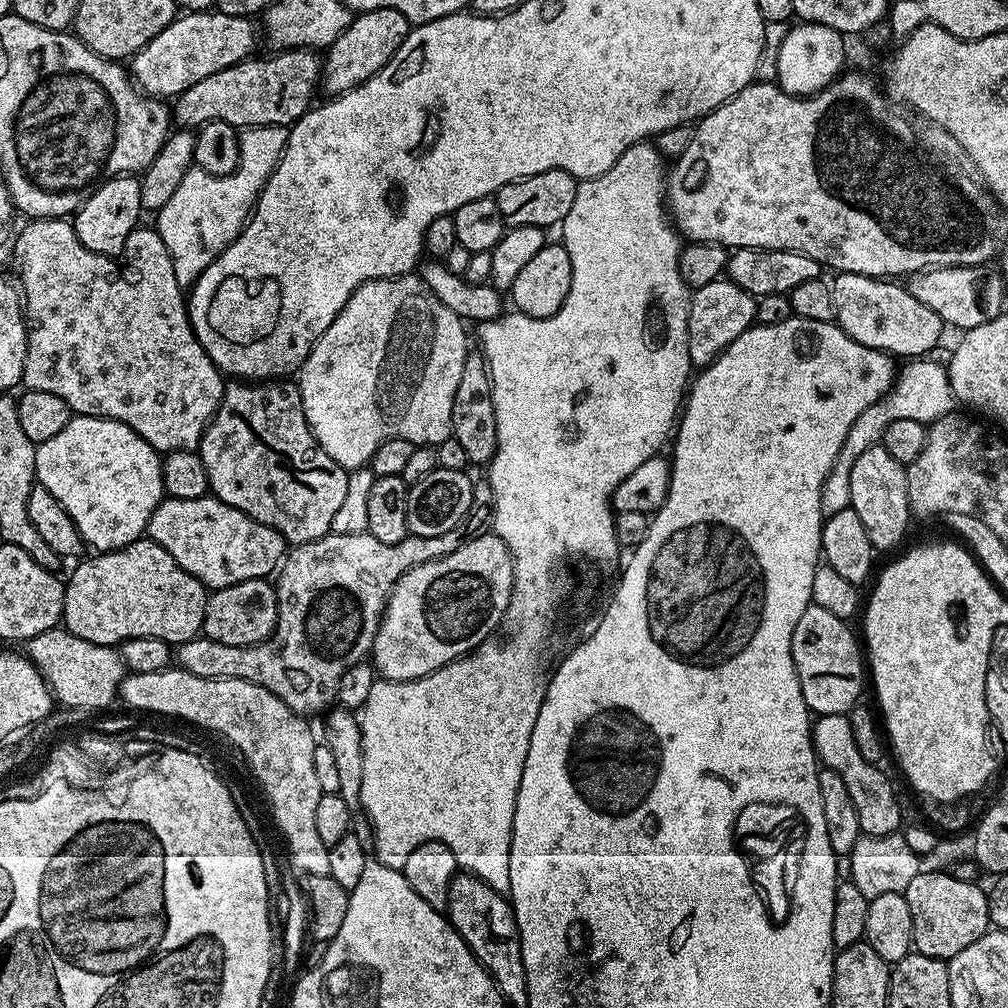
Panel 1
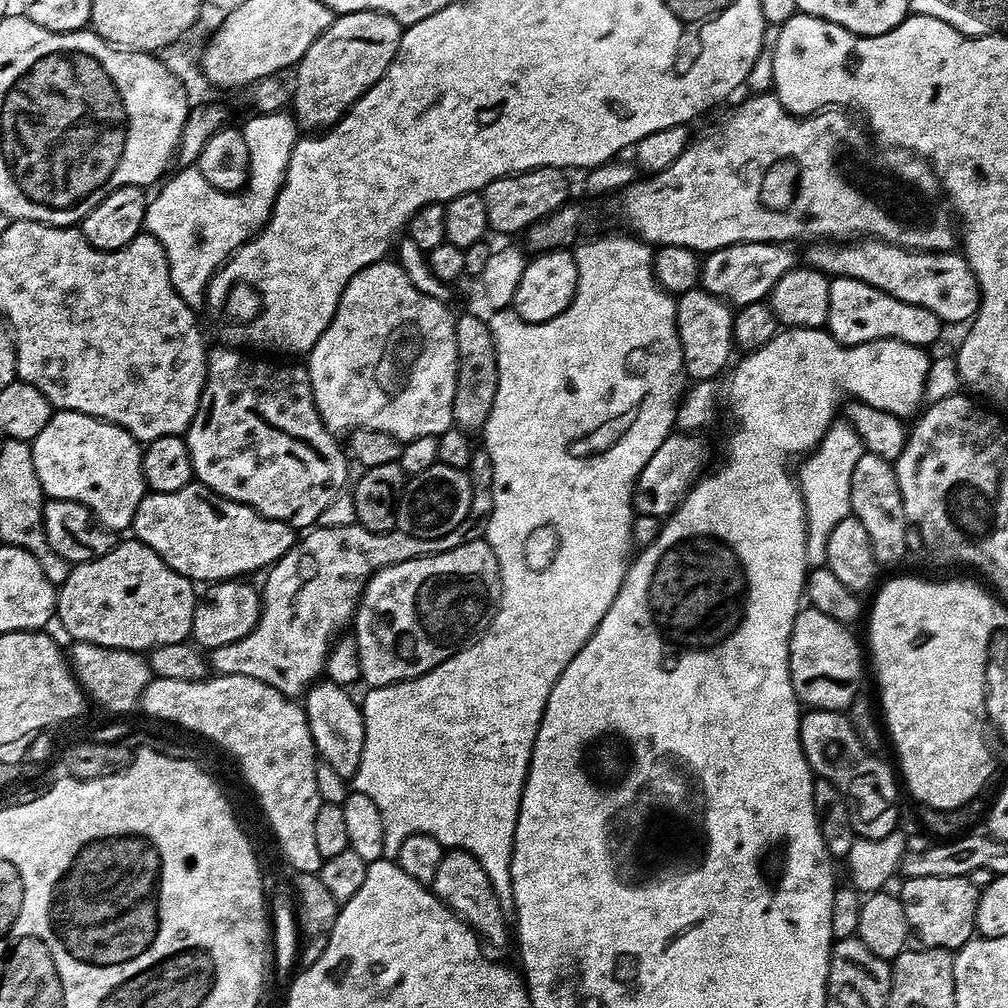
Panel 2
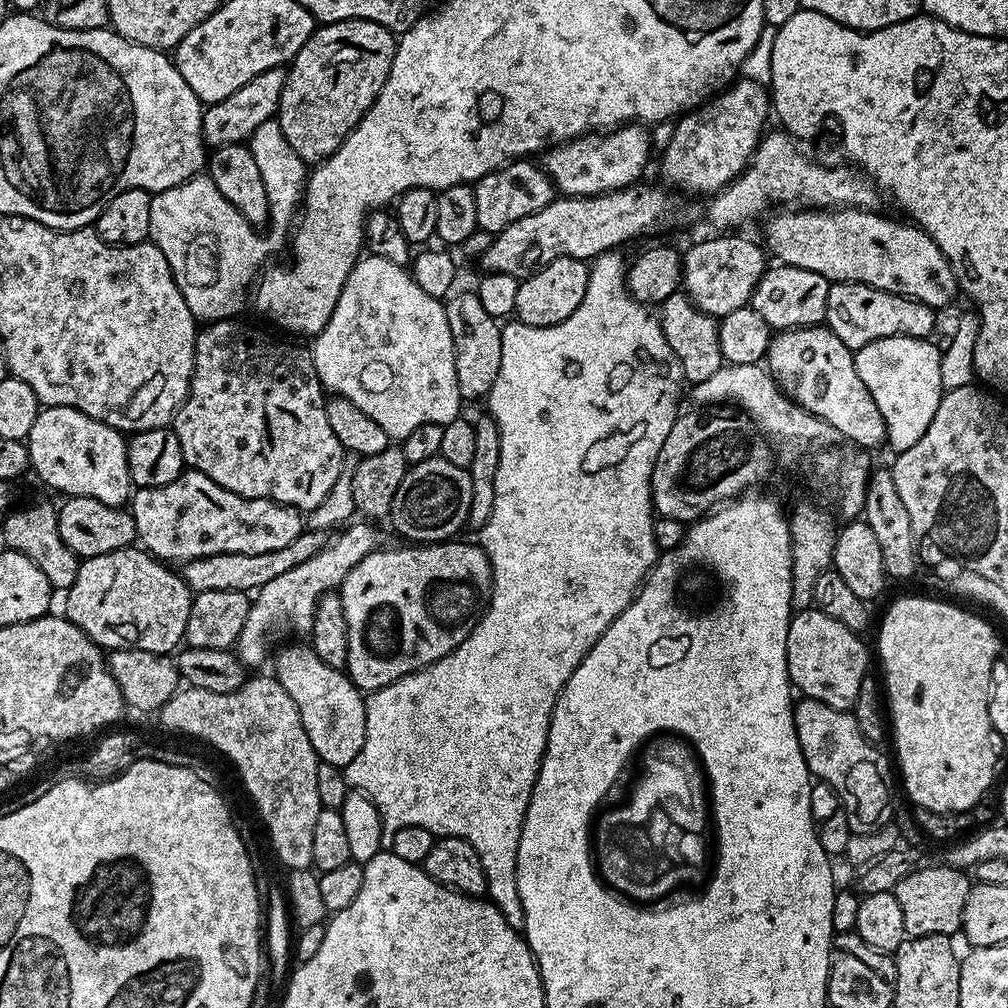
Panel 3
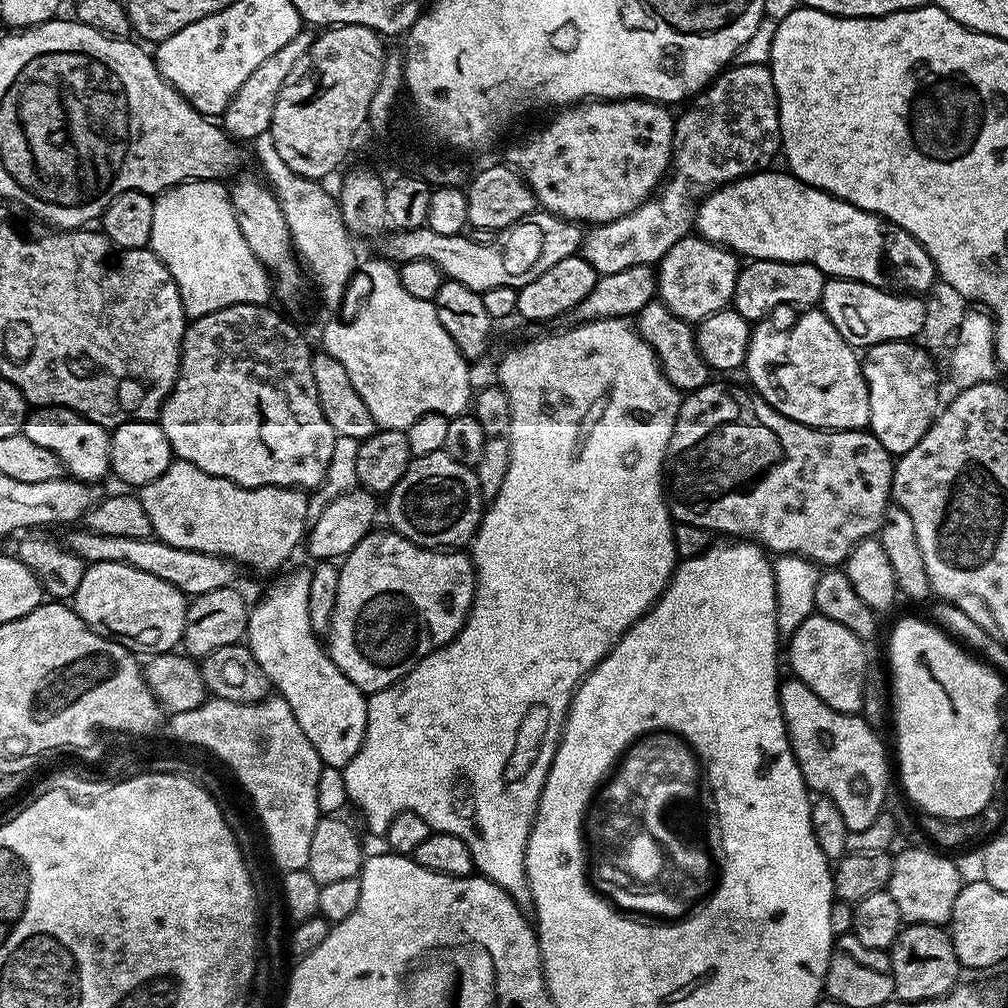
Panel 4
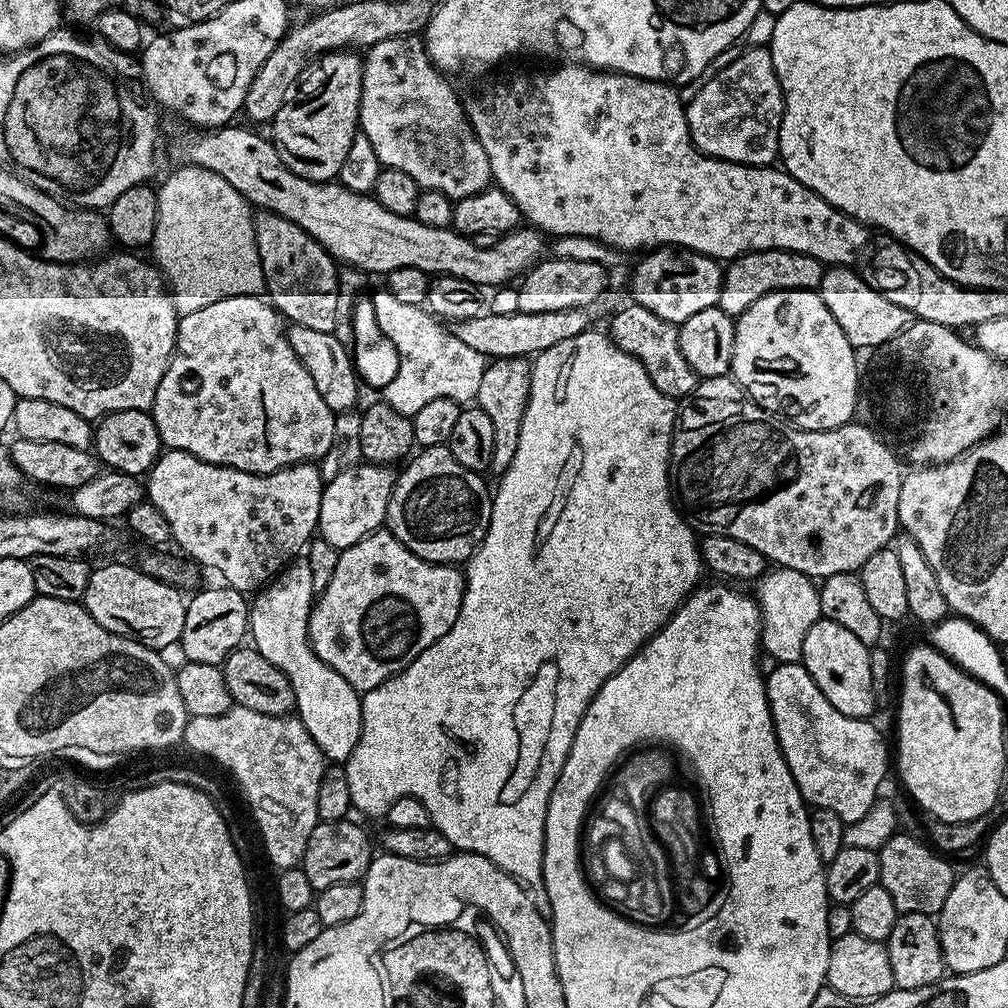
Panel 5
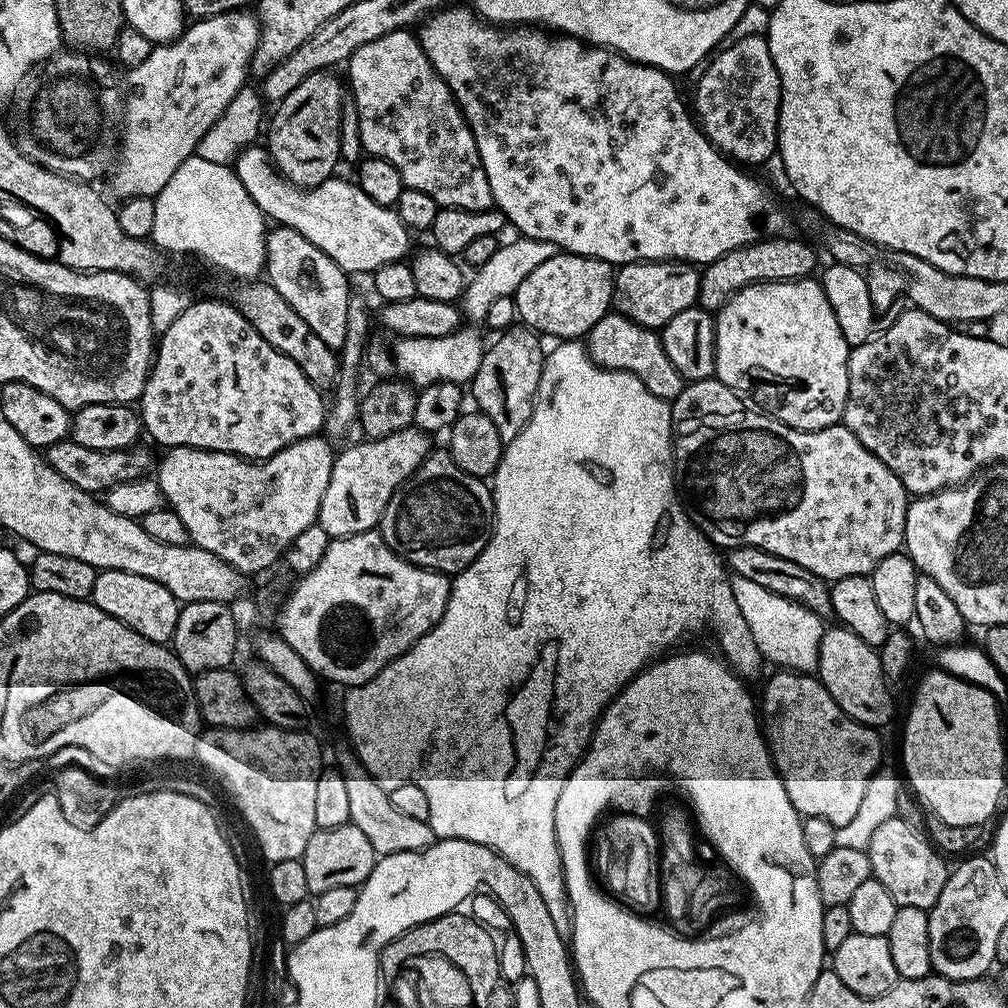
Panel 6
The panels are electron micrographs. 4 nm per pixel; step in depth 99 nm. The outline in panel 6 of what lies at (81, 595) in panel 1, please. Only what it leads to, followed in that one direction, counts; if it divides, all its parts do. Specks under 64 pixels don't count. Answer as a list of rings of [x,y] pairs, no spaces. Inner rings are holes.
[[[126,570],[97,571],[90,599],[103,612],[118,618],[128,628],[142,634],[142,638],[162,645],[171,641],[182,607],[174,594],[166,590],[166,586],[158,586],[158,582],[150,582],[150,578],[142,578],[142,574],[130,574]]]

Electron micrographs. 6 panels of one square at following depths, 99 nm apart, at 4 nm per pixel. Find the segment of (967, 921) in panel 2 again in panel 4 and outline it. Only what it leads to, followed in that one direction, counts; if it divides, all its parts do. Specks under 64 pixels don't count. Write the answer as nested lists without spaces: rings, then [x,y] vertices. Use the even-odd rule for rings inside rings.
[[[904,848],[892,856],[892,873],[886,890],[890,898],[894,898],[904,924],[944,926],[952,919],[954,901],[958,899],[962,887],[960,868],[948,857],[951,855],[928,848]]]

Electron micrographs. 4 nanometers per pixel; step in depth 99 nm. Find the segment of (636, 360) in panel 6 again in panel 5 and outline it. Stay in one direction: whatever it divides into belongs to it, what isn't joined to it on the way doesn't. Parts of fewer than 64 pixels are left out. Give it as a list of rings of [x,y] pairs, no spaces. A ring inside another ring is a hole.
[[[631,302],[625,304],[625,308],[624,305],[617,307],[616,311],[611,313],[607,321],[607,335],[611,336],[623,352],[642,362],[646,374],[650,374],[650,382],[654,382],[654,386],[658,386],[662,394],[677,402],[683,396],[688,396],[690,390],[696,388],[698,377],[694,370],[690,370],[690,362],[686,362],[682,348],[678,346],[679,327],[666,322],[666,318],[658,318],[658,314],[651,313],[644,306]]]

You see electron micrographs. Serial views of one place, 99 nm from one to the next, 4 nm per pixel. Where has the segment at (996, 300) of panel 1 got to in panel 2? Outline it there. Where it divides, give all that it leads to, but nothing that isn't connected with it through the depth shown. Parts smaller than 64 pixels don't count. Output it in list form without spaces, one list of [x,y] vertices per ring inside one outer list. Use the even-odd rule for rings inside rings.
[[[856,238],[833,246],[828,242],[811,245],[807,263],[829,277],[845,276],[866,282],[902,302],[930,310],[945,325],[971,321],[980,308],[980,287],[972,267],[959,251],[917,252],[888,244],[884,240]]]

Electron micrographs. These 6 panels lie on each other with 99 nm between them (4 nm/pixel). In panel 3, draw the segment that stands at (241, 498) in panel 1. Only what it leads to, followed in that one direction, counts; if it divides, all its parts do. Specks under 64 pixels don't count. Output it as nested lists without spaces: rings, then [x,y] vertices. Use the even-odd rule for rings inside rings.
[[[239,319],[214,320],[205,323],[196,333],[196,345],[194,346],[194,370],[192,381],[188,387],[188,396],[176,410],[174,417],[174,431],[178,434],[178,442],[182,446],[185,465],[193,472],[206,474],[218,486],[230,490],[239,496],[245,496],[251,500],[273,500],[279,504],[285,504],[297,510],[311,510],[330,494],[334,482],[338,481],[339,472],[343,468],[345,450],[334,438],[334,430],[330,430],[330,422],[326,418],[326,392],[322,387],[318,374],[314,370],[311,351],[307,347],[299,348],[296,344],[283,344],[256,328],[247,328],[239,324]]]

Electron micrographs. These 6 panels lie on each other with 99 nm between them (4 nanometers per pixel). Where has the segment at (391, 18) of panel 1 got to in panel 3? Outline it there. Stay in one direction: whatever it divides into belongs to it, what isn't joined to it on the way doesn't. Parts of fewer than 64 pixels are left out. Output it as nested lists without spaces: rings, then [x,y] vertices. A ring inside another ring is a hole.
[[[343,20],[317,27],[302,50],[298,50],[291,60],[284,78],[284,88],[278,97],[282,134],[286,134],[286,142],[290,142],[298,158],[305,162],[319,162],[336,153],[338,146],[342,146],[344,139],[356,129],[357,122],[378,98],[390,74],[397,43],[397,37],[386,26],[369,20]]]

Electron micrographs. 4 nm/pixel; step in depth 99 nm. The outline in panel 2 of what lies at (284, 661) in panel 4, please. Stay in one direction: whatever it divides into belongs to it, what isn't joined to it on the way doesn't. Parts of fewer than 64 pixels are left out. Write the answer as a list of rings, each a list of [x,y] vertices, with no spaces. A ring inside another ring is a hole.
[[[320,680],[312,685],[304,696],[304,709],[315,742],[317,755],[330,763],[340,777],[351,779],[356,775],[361,762],[362,746],[365,745],[363,709],[343,685],[329,680]]]

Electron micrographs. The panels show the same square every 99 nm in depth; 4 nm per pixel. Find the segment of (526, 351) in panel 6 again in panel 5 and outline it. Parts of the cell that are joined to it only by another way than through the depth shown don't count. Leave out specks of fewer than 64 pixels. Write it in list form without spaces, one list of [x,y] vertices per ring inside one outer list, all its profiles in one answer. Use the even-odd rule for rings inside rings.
[[[522,356],[493,360],[482,374],[482,383],[478,385],[475,403],[489,416],[491,424],[494,425],[494,458],[490,469],[493,477],[503,476],[510,462],[514,462],[514,454],[518,454],[518,438],[522,434],[522,418],[528,405],[531,377],[531,363]]]

